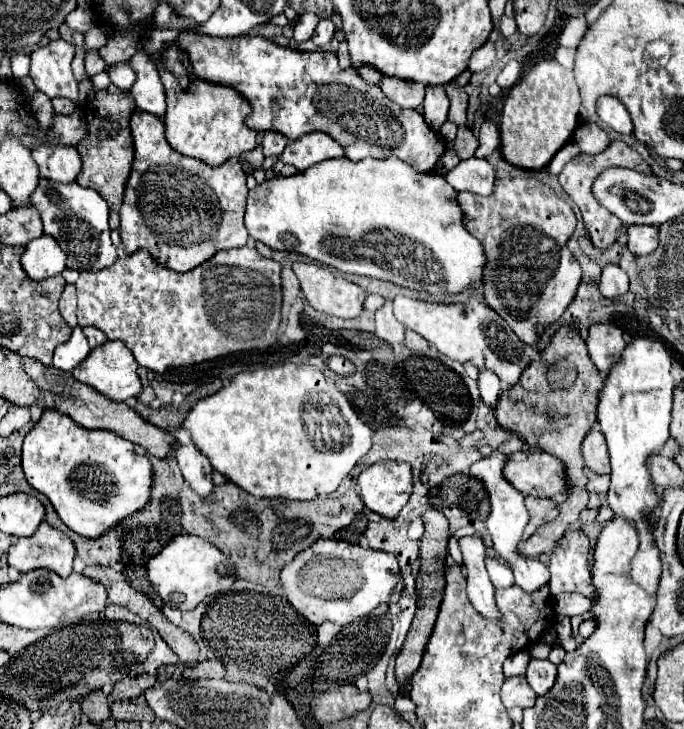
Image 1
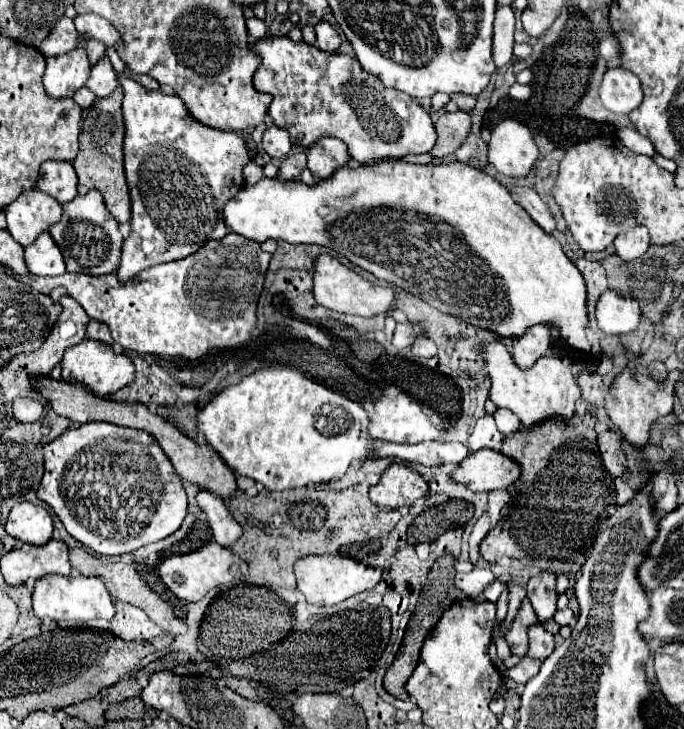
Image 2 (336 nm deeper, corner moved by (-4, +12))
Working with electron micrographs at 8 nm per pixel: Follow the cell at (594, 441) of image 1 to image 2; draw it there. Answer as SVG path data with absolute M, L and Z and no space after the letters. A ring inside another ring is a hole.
M605 430L597 438L599 442L599 452L603 458L603 464L611 476L623 476L625 466L627 466L627 456L623 452L621 436L615 430Z

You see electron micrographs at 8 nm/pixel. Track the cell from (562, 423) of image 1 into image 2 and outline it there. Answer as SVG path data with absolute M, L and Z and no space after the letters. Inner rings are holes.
M589 412L583 416L573 416L571 420L563 418L549 418L531 428L521 426L517 432L505 436L501 452L511 456L521 464L521 478L519 486L511 492L511 506L505 506L501 520L495 528L489 530L487 538L481 542L481 556L487 562L497 562L503 556L509 558L553 558L553 560L573 560L577 552L589 552L595 536L603 530L607 516L611 516L617 504L617 490L607 474L601 454L597 450L597 432L595 432L597 418Z

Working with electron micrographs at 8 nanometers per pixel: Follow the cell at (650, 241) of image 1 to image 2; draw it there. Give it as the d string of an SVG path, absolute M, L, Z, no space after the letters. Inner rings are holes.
M635 226L633 230L627 230L615 238L615 252L623 260L635 260L643 256L649 248L649 232L645 226Z

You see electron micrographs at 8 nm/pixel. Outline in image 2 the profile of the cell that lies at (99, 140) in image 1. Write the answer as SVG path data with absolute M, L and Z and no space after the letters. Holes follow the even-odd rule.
M117 86L107 98L97 98L91 108L83 110L83 126L79 134L79 154L73 160L75 172L79 176L79 194L89 190L99 190L103 194L105 206L115 216L117 222L129 222L129 186L123 168L123 138L125 122L121 112L123 88Z

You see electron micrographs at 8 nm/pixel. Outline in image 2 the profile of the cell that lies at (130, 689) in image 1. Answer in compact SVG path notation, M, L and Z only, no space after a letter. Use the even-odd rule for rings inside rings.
M121 678L119 682L111 684L111 688L105 688L101 694L107 698L107 702L123 702L131 696L139 696L141 686L133 678Z

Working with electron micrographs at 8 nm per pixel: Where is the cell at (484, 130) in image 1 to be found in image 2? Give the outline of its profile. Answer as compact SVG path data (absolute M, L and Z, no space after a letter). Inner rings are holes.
M503 120L491 130L489 164L505 176L523 178L537 160L537 146L527 126L517 120Z

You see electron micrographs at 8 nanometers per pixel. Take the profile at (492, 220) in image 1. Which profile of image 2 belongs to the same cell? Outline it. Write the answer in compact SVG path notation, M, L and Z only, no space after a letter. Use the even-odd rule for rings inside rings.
M539 324L533 326L529 332L525 332L515 342L511 352L521 368L529 368L531 364L535 364L539 356L545 356L549 348L551 348L551 328L547 324Z

